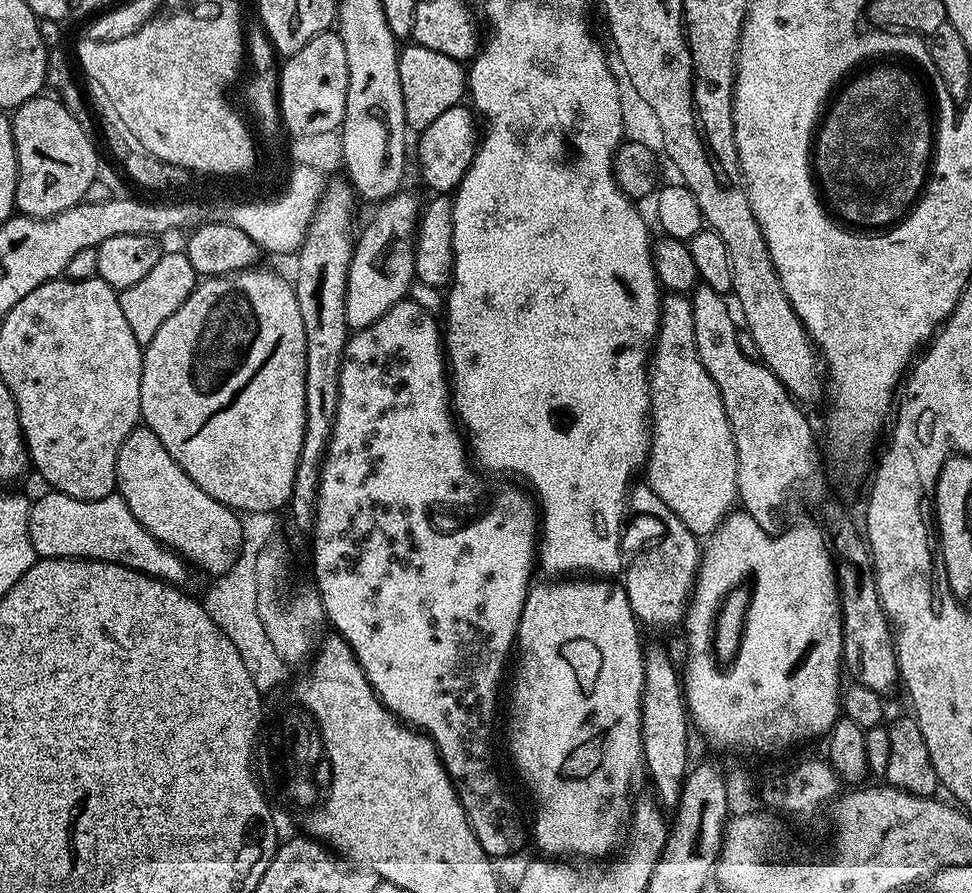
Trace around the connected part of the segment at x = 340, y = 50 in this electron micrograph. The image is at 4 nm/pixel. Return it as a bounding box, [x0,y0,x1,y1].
[279,30,348,137]

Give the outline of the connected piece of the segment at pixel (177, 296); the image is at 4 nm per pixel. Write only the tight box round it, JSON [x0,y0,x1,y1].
[119,251,198,346]

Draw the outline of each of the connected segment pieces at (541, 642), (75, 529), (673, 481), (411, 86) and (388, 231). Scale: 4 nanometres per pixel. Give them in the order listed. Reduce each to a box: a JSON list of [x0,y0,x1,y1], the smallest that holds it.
[[508,578,645,858],[28,490,190,585],[646,294,737,538],[398,42,468,134],[346,190,421,330]]

